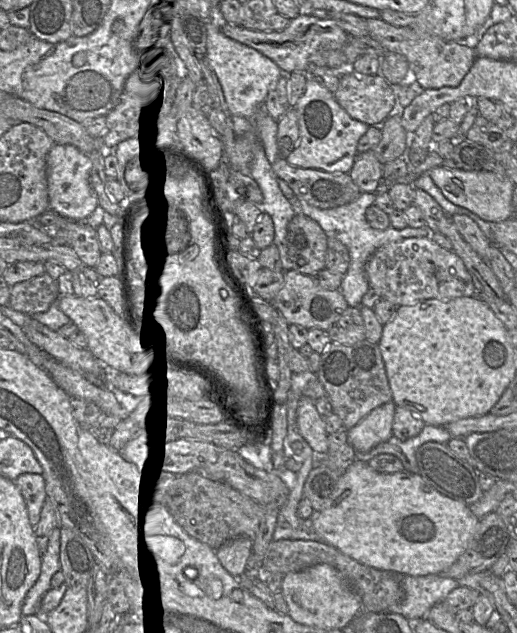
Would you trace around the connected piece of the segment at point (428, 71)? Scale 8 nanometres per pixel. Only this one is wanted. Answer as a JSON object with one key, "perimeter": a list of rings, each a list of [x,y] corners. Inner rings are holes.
{"perimeter":[[[381,18],[365,19],[368,35],[380,43],[386,51],[406,57],[410,67],[410,78],[423,89],[458,86],[476,60],[476,51],[467,42],[446,41],[437,36],[418,34],[410,26],[396,27]]]}

